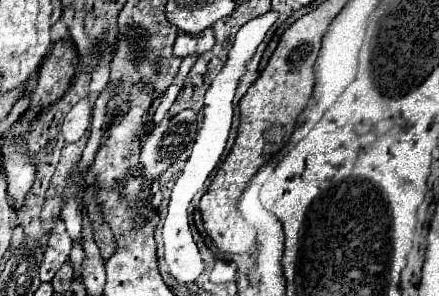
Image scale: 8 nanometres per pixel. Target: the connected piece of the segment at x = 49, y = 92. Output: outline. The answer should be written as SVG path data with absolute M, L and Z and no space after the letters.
M69 42L53 44L51 54L39 68L37 84L29 94L29 110L35 106L39 106L39 110L45 110L63 98L75 74L73 56L75 56L73 44Z

